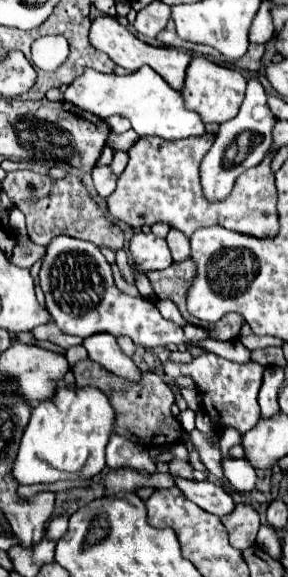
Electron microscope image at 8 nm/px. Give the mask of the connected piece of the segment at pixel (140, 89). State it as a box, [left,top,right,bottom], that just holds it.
[65,67,205,139]

